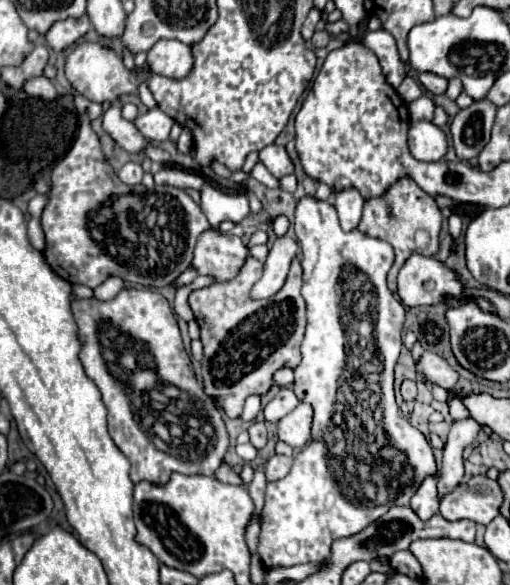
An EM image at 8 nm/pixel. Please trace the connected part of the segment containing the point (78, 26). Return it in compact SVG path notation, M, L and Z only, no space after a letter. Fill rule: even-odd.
M70 18L70 20L58 20L50 26L50 32L46 32L46 42L54 52L64 50L66 46L74 44L78 38L82 38L90 30L90 18Z

